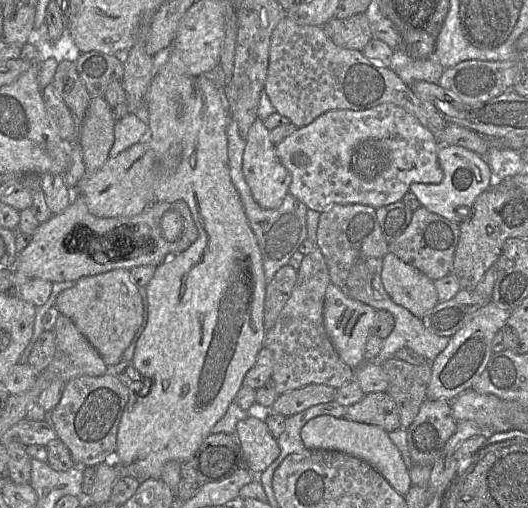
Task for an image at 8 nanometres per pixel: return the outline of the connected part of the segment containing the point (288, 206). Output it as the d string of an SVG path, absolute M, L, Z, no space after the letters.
M233 118L226 129L226 135L228 141L228 159L231 180L240 196L248 223L255 234L262 254L265 279L266 282L269 282L281 267L289 263L290 257L307 238L306 214L308 207L289 192L286 194L282 204L278 208L265 209L258 205L252 196L242 171L243 153L246 140L240 135L238 124Z

